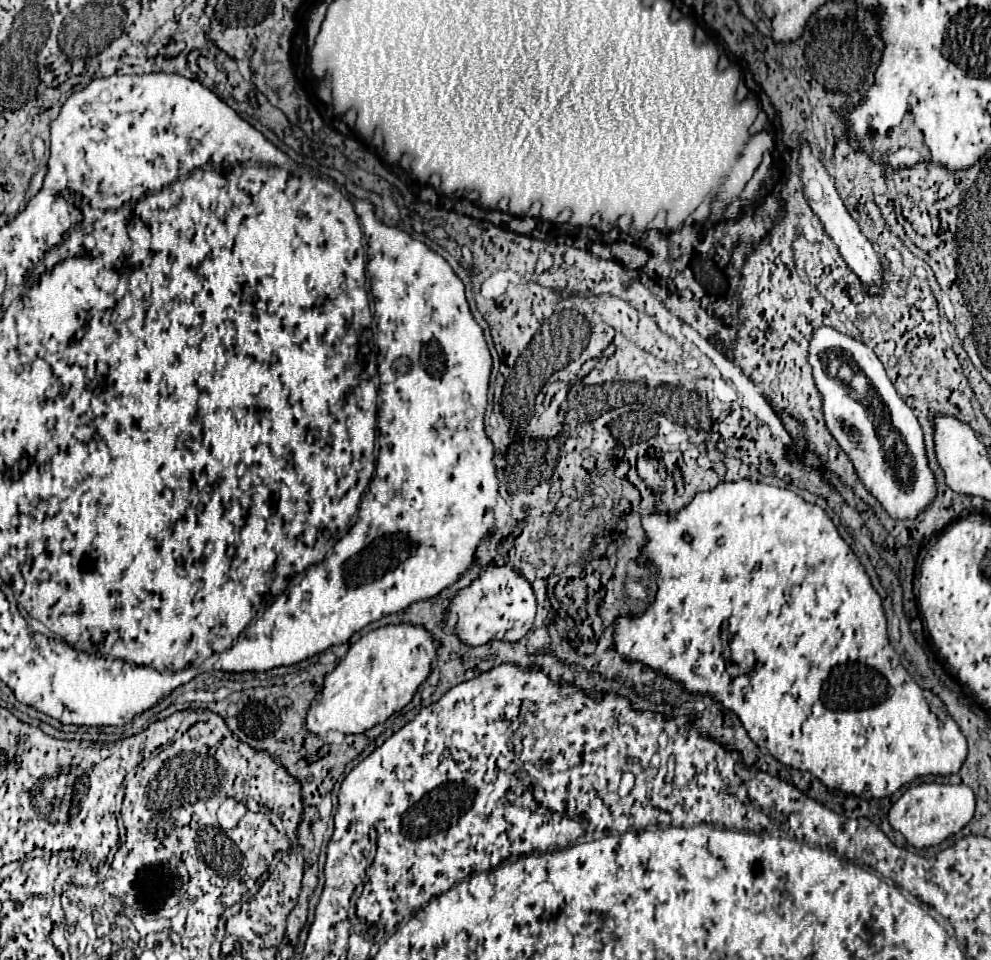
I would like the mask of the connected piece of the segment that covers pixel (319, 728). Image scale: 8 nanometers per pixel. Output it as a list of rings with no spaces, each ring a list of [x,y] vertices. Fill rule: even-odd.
[[[398,624],[398,626],[384,626],[378,630],[368,632],[356,644],[350,646],[346,656],[338,662],[338,666],[324,678],[320,696],[322,700],[314,700],[306,714],[306,728],[310,734],[324,738],[330,730],[338,730],[342,734],[362,734],[376,724],[386,722],[394,712],[400,712],[414,696],[416,688],[426,680],[430,674],[430,662],[436,656],[436,642],[420,626]]]

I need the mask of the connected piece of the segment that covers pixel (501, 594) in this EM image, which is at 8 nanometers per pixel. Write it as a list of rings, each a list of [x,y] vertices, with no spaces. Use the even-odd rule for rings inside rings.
[[[508,564],[484,566],[478,578],[472,580],[470,586],[462,588],[452,598],[446,610],[446,614],[458,616],[452,634],[472,647],[487,643],[488,640],[494,640],[494,636],[495,639],[502,638],[508,642],[518,642],[532,628],[534,612],[536,612],[536,598],[532,592],[532,584],[520,574],[520,570]],[[470,598],[474,602],[468,602]]]

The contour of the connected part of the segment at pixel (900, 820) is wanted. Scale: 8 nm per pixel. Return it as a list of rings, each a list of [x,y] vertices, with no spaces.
[[[922,782],[910,786],[890,808],[888,818],[894,830],[902,832],[906,842],[914,848],[926,848],[944,842],[948,836],[960,832],[974,816],[974,792],[962,784]]]

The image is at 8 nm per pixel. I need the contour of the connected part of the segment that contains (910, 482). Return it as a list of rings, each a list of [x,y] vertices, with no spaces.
[[[824,326],[814,330],[812,334],[810,364],[814,382],[818,384],[818,390],[824,398],[822,410],[826,426],[840,444],[840,448],[854,462],[854,468],[862,484],[880,500],[880,504],[886,508],[886,512],[890,512],[890,516],[900,520],[918,516],[918,512],[922,512],[922,508],[926,508],[930,500],[934,500],[934,474],[928,468],[928,460],[924,454],[922,428],[912,410],[906,406],[906,402],[896,394],[896,388],[890,382],[882,362],[862,342],[842,332],[836,332],[834,328]]]

